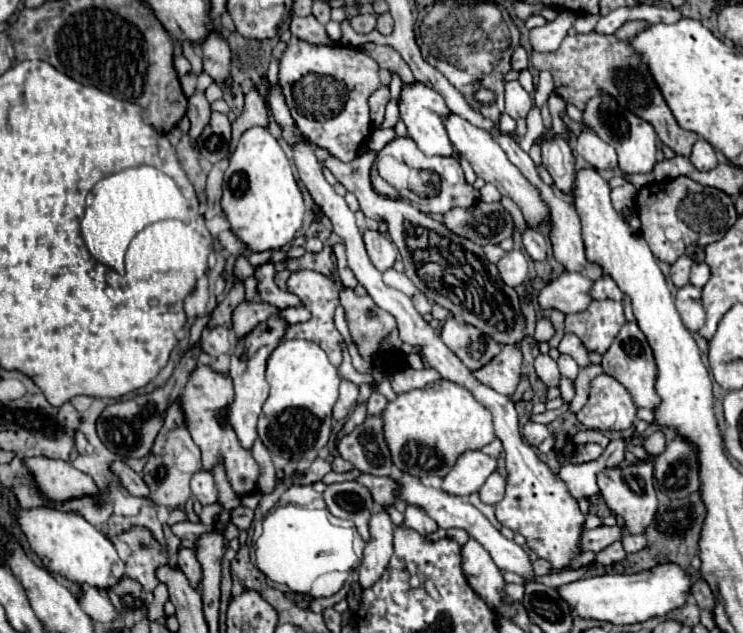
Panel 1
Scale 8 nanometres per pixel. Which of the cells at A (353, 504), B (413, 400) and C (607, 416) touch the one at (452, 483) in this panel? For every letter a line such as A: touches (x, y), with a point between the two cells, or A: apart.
A: apart
B: touches (458, 458)
C: apart

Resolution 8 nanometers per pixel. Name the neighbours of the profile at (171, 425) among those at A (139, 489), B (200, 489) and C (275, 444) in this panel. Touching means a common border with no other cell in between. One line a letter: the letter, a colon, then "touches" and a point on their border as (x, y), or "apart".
A: touches (145, 484)
B: touches (190, 480)
C: apart

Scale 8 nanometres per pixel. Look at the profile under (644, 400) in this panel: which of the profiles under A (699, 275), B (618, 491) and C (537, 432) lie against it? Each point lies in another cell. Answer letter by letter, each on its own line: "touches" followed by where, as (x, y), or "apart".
A: apart
B: apart
C: apart

